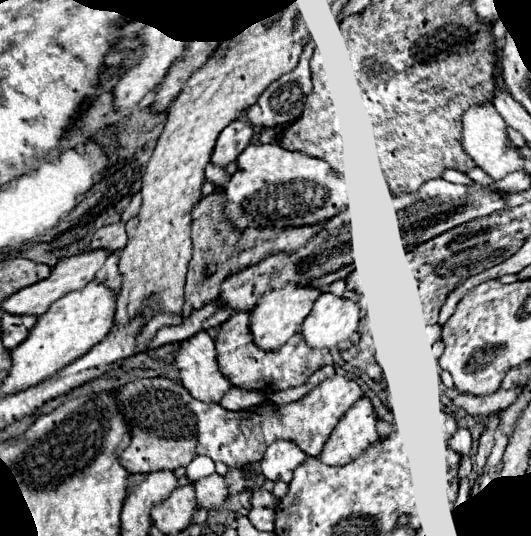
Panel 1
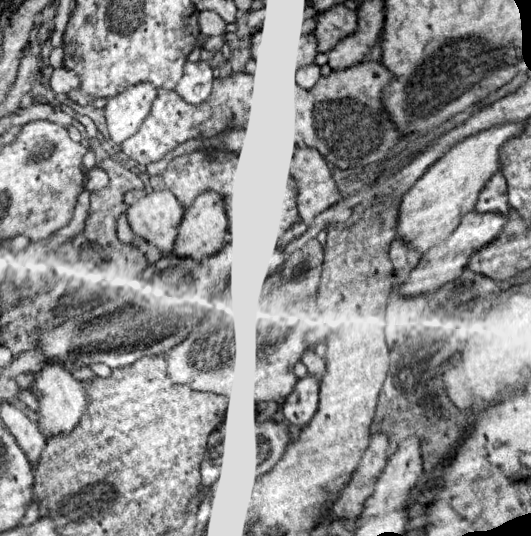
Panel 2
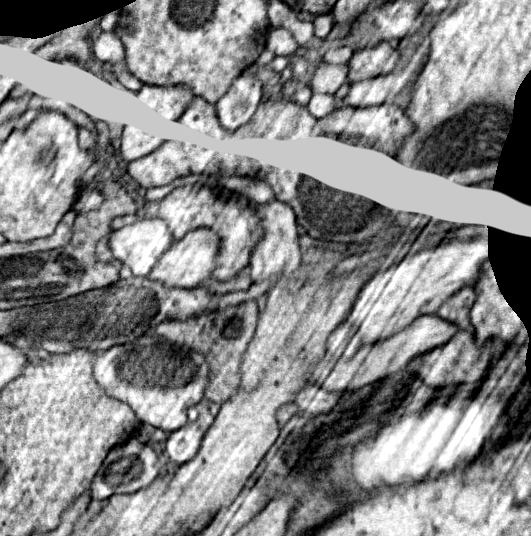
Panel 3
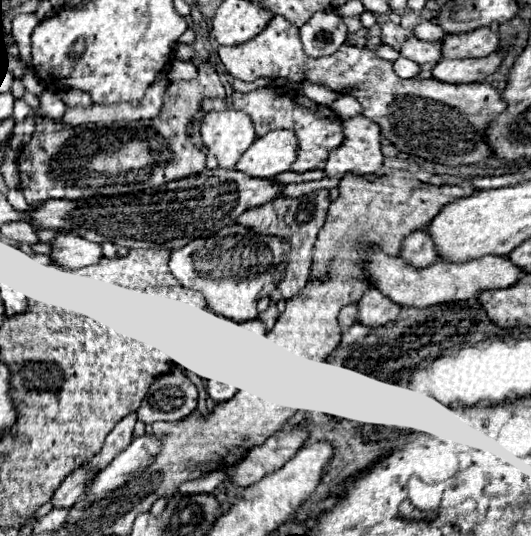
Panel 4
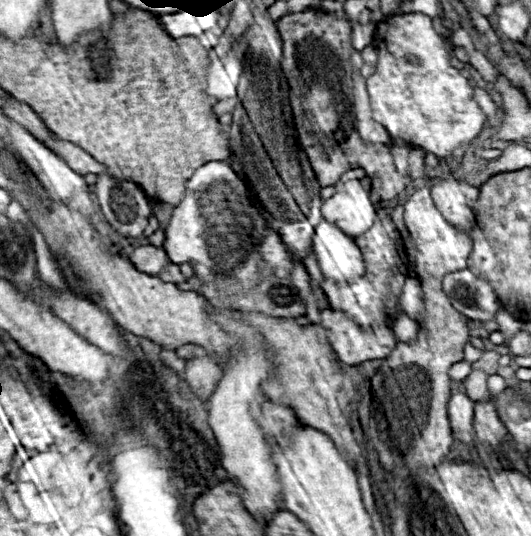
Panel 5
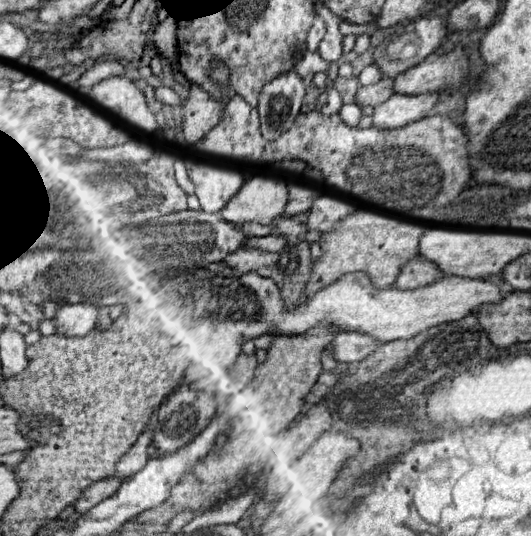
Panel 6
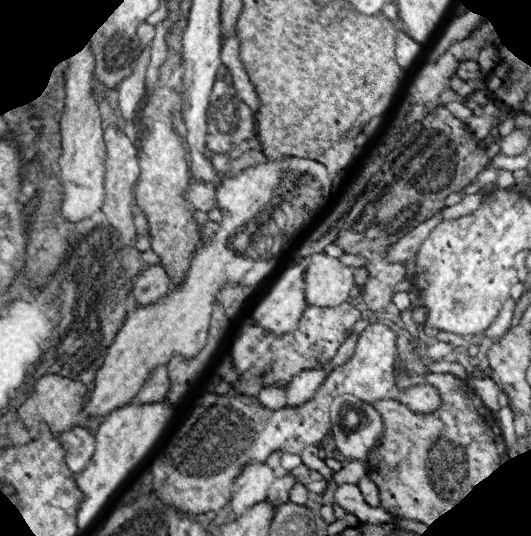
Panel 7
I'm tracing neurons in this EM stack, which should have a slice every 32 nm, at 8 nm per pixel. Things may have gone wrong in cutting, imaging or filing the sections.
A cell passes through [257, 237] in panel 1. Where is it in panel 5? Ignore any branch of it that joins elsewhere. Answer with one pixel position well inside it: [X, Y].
[275, 296]

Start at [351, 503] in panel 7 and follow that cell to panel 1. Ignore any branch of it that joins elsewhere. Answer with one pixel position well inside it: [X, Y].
[262, 518]

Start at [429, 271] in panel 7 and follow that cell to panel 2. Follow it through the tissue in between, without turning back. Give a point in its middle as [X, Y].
[37, 178]

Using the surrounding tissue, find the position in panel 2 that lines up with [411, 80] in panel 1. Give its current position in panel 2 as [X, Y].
[121, 464]

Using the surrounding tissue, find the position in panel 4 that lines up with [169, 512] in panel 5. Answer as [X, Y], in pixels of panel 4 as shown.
[504, 350]

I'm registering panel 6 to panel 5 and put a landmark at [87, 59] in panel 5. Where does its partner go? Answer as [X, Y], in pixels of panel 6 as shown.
[40, 430]

